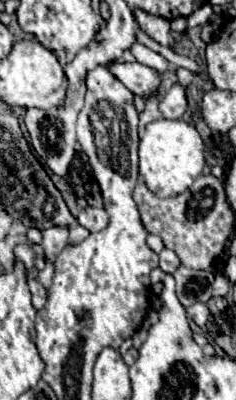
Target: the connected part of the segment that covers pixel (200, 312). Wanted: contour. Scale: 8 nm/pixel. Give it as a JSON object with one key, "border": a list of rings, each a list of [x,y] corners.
{"border":[[[193,304],[193,306],[189,306],[187,308],[187,316],[197,324],[197,326],[205,326],[205,322],[207,322],[207,318],[209,318],[209,308],[207,308],[207,304]]]}

